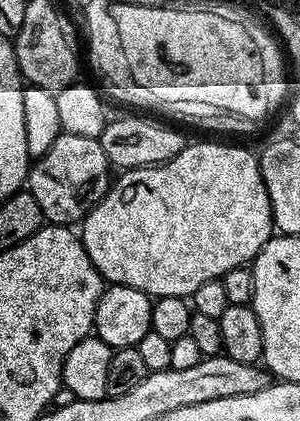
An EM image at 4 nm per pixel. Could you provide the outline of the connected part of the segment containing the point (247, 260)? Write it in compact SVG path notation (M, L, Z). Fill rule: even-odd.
M185 143L184 148L173 160L167 160L165 164L154 164L150 168L129 168L121 171L120 176L111 181L107 194L90 209L82 221L82 227L78 235L84 242L84 249L94 262L96 269L109 285L125 284L134 290L142 290L147 296L182 296L191 297L208 280L220 280L230 270L251 265L257 254L262 250L266 241L274 235L272 223L272 207L270 196L266 190L266 182L262 182L262 170L257 153L248 148L239 148L236 144L192 144Z

